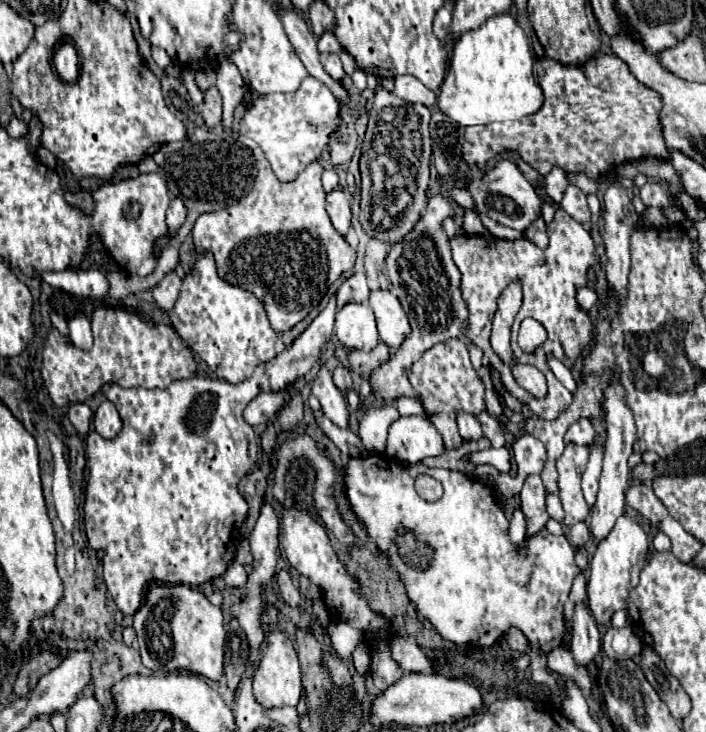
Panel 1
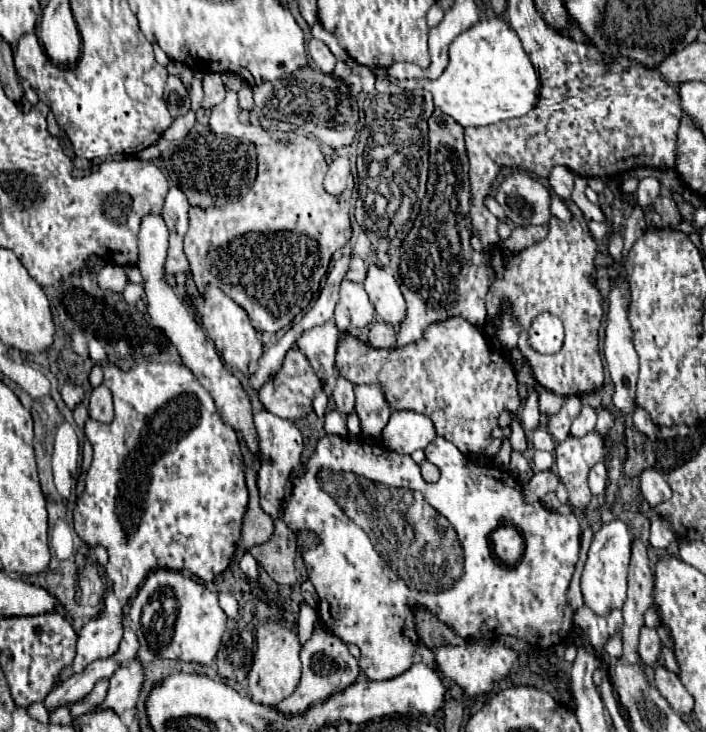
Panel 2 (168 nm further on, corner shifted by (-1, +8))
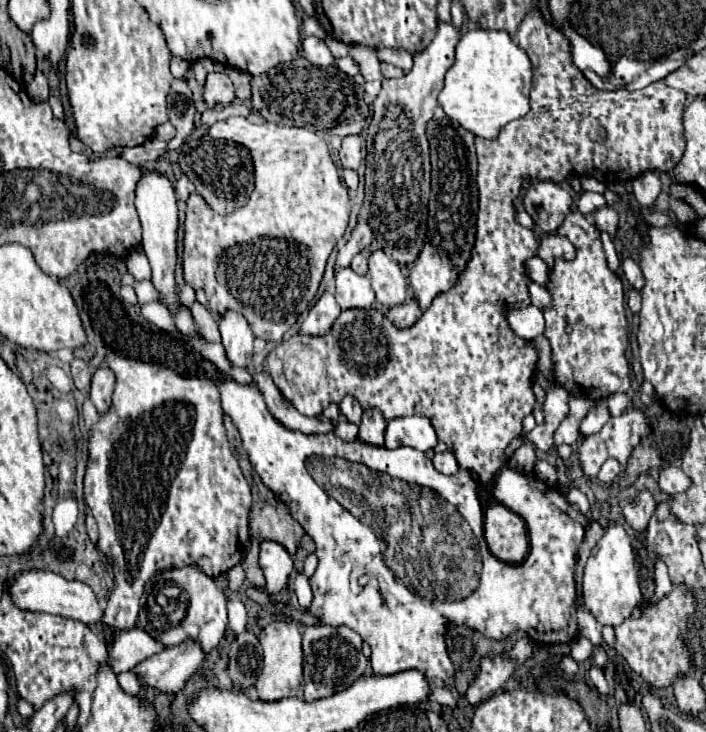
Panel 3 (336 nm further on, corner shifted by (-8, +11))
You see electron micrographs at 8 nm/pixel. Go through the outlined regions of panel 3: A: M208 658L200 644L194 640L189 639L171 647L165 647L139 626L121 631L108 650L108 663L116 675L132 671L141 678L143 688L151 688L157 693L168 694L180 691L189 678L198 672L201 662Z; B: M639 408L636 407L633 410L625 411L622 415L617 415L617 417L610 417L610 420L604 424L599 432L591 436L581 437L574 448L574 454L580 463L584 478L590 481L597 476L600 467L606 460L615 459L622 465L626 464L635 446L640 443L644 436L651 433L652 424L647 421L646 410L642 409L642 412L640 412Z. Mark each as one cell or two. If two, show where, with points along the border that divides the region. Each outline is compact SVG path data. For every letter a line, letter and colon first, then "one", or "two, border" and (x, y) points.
A: two, border (165, 648), (149, 655), (130, 670)
B: one

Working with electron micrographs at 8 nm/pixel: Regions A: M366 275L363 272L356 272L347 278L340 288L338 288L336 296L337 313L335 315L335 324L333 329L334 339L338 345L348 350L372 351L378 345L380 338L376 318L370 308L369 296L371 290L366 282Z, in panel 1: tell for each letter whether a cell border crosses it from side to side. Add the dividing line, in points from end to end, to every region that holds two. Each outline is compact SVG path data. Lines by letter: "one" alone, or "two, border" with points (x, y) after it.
A: two, border (367, 303), (349, 302), (337, 310)

